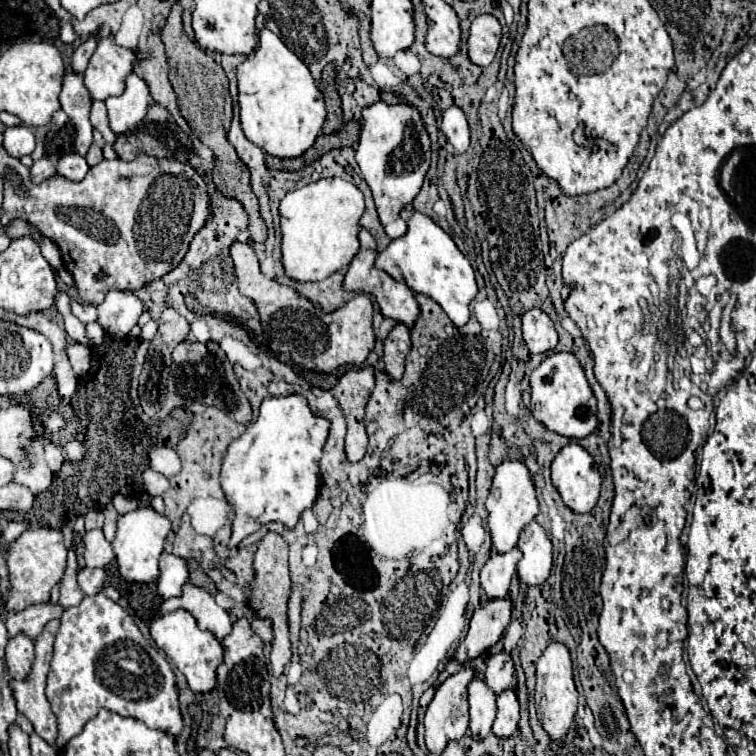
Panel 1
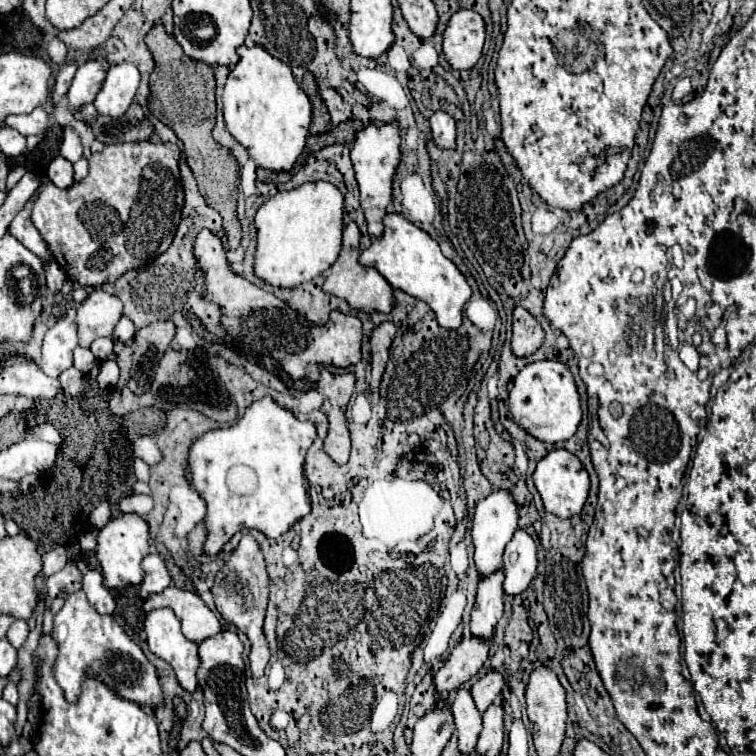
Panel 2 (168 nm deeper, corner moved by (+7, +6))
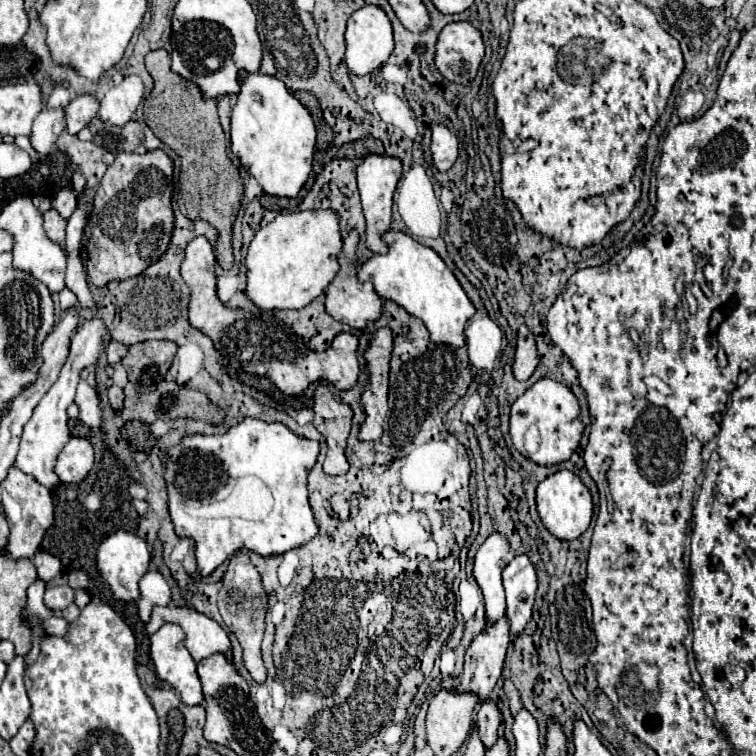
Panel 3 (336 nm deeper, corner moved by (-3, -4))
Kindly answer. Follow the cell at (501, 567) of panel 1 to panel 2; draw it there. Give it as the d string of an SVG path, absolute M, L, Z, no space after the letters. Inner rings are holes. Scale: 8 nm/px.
M502 568L490 576L490 580L478 582L476 604L472 608L470 618L470 634L482 640L490 640L494 636L496 624L502 618L504 608L504 590L502 590Z

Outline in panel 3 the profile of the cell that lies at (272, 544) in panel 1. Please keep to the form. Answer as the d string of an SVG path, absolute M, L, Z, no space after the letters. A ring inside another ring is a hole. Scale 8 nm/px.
M238 552L228 564L228 570L222 578L222 588L218 594L218 608L220 608L220 614L224 618L224 624L228 626L228 630L232 630L236 634L236 638L240 640L240 644L244 648L244 662L246 662L248 672L254 678L254 682L258 682L258 684L266 682L268 672L266 672L266 666L262 660L260 644L262 644L262 636L264 636L264 628L266 628L268 592L264 590L260 572L250 562L246 552Z

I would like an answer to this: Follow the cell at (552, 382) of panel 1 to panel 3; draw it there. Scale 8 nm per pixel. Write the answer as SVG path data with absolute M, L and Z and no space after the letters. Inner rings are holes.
M540 378L534 382L510 410L510 436L518 452L536 464L558 464L572 456L578 448L584 432L584 422L580 418L580 404L568 384Z

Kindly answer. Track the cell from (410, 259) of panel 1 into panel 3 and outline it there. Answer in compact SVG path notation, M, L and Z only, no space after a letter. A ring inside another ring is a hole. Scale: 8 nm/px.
M388 230L384 240L388 244L388 252L374 254L368 262L364 262L358 270L358 278L362 282L372 282L384 300L392 300L406 308L412 316L420 318L426 324L432 342L464 346L464 328L466 322L474 316L476 308L456 276L448 270L446 262L432 248L412 240L406 232Z

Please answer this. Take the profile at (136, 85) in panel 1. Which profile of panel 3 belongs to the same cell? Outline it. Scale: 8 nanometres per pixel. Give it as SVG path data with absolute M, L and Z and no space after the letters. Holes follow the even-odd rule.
M126 76L118 86L110 88L100 102L98 116L102 122L110 122L112 126L124 126L136 114L144 96L144 84L138 76Z

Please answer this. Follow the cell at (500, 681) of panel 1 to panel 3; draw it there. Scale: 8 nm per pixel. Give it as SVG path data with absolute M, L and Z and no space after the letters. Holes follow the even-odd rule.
M486 700L478 706L478 712L476 712L476 724L478 724L478 732L480 732L480 740L484 742L486 748L490 748L496 738L498 738L498 726L502 722L502 714L500 714L500 708L496 702L492 700Z

